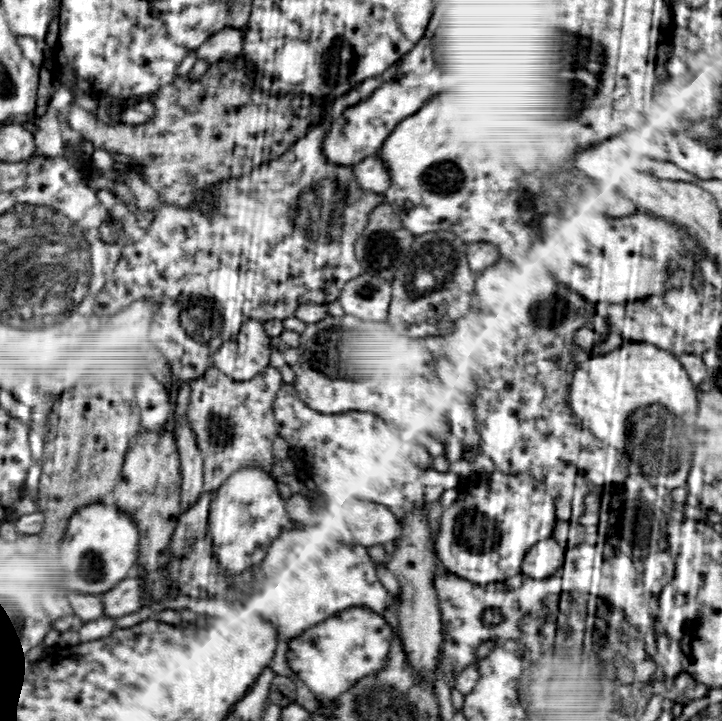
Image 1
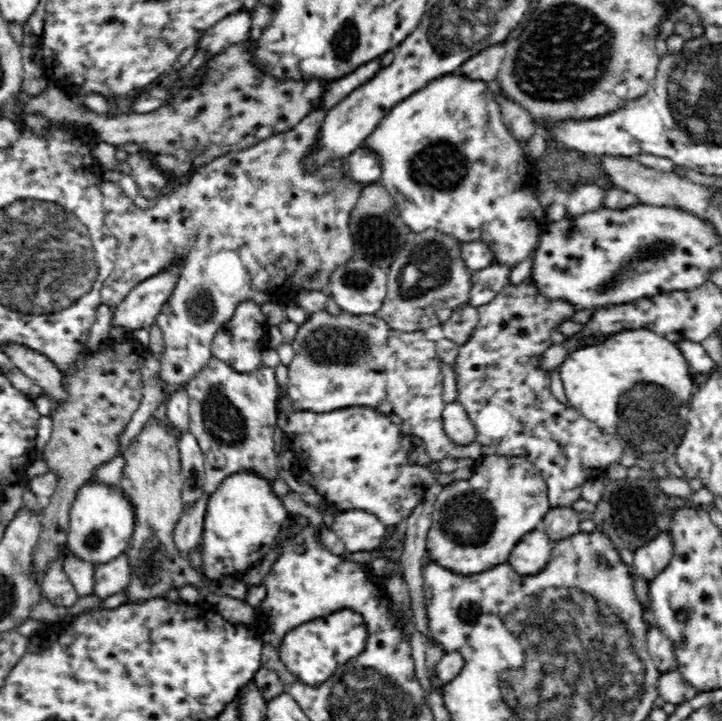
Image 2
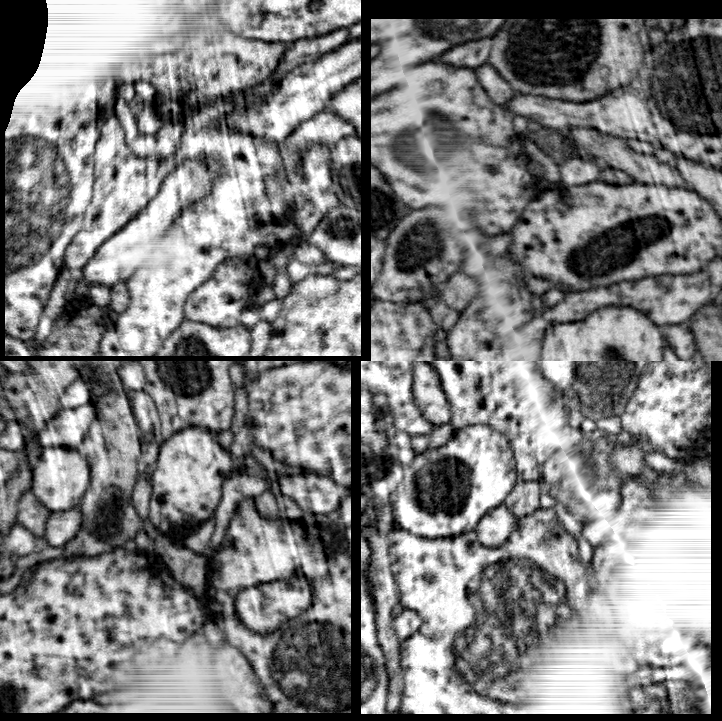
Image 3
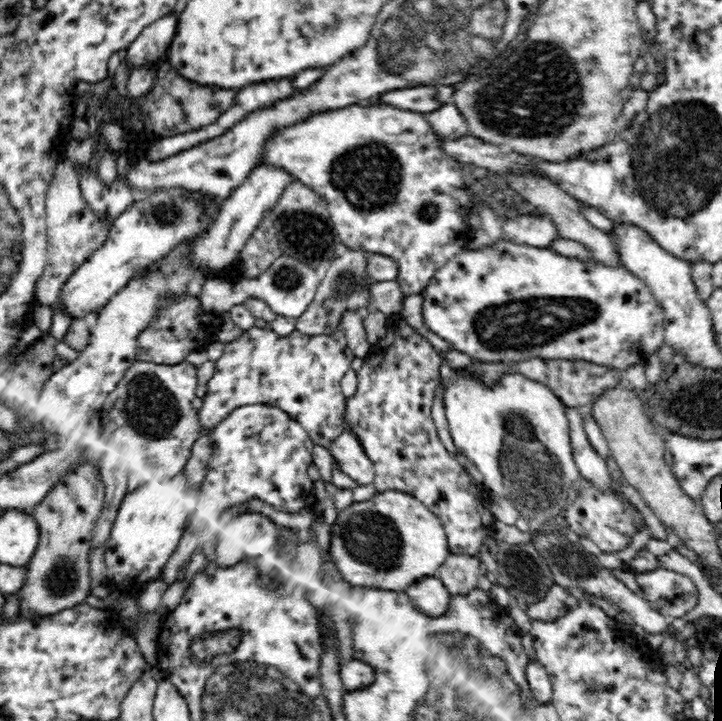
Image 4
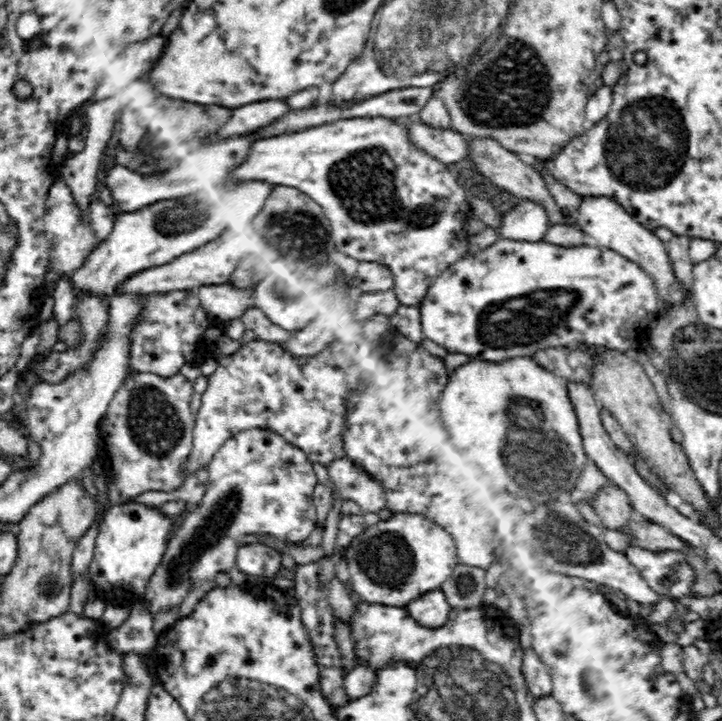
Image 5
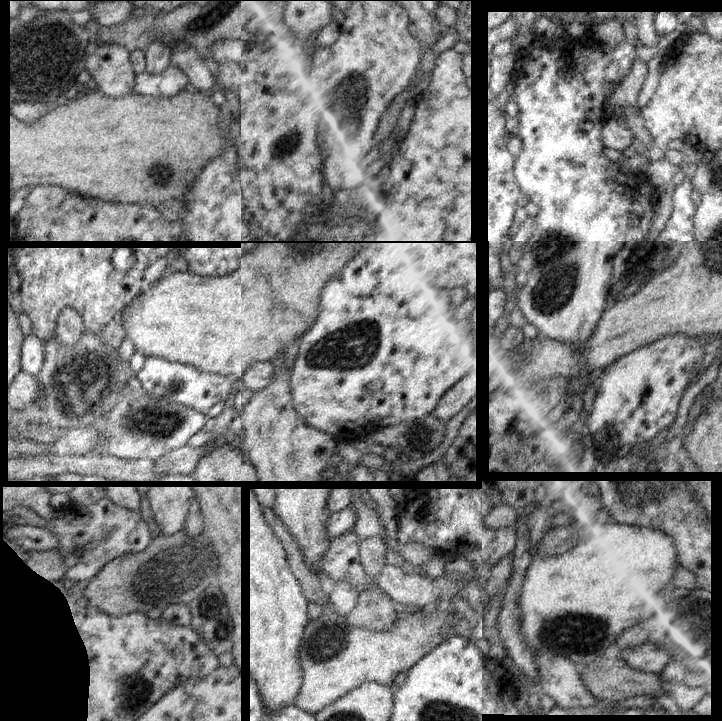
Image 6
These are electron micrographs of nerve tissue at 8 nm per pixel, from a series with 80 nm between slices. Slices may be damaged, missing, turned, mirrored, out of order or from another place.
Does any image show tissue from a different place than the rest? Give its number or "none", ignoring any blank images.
6

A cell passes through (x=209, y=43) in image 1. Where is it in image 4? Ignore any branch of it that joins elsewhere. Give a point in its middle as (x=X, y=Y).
(x=154, y=42)

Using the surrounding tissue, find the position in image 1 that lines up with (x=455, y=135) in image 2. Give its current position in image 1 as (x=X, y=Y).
(x=457, y=149)

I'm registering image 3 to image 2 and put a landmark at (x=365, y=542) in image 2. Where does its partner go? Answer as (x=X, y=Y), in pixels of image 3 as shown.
(x=320, y=504)

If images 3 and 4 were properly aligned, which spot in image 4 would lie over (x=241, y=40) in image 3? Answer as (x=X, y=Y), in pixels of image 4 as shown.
(x=197, y=84)

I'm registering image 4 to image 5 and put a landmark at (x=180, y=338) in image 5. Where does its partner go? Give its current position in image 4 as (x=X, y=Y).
(x=183, y=329)

